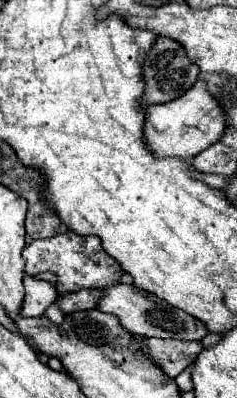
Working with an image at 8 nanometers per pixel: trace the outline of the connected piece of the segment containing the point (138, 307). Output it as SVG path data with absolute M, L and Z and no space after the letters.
M117 283L109 289L105 289L105 297L101 299L101 303L97 305L99 311L117 315L121 319L121 323L125 325L127 331L131 331L133 335L141 335L141 337L161 337L161 339L183 339L183 341L201 341L209 331L205 327L205 323L201 323L199 319L191 317L189 313L171 307L169 303L157 299L155 295L137 289L135 285L123 285Z

